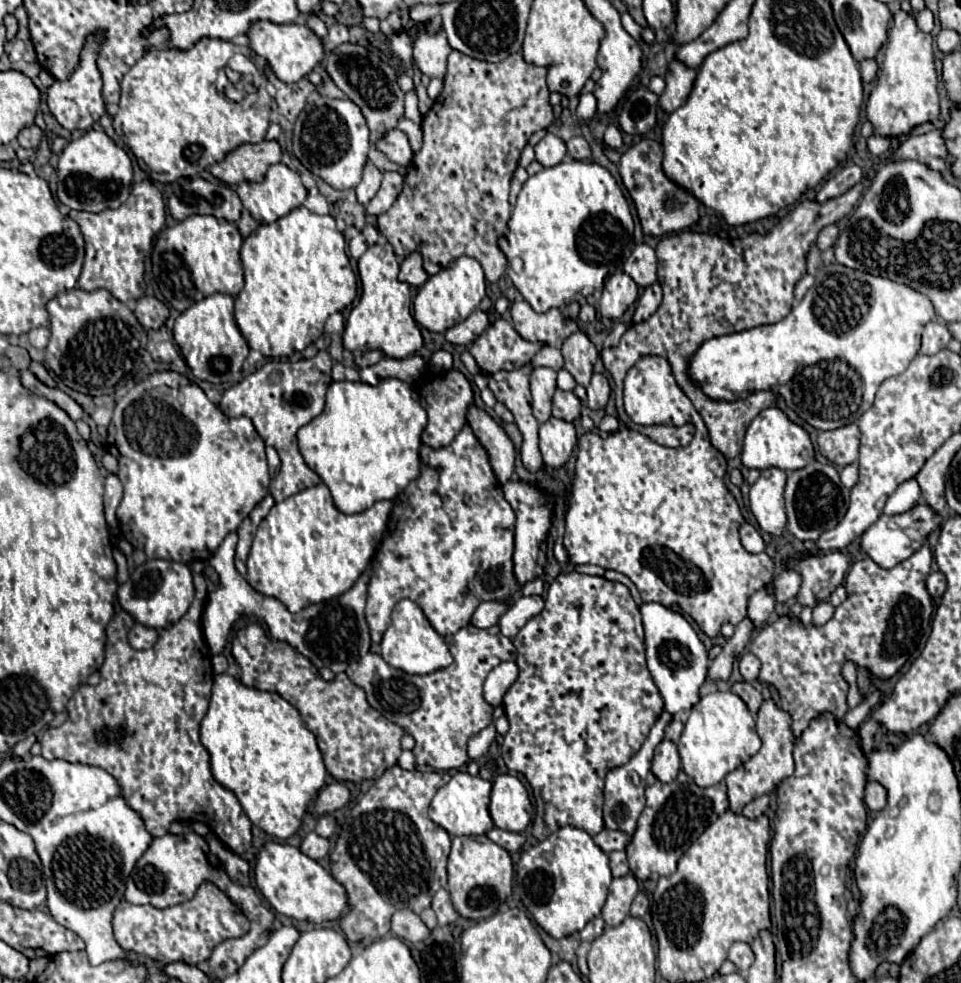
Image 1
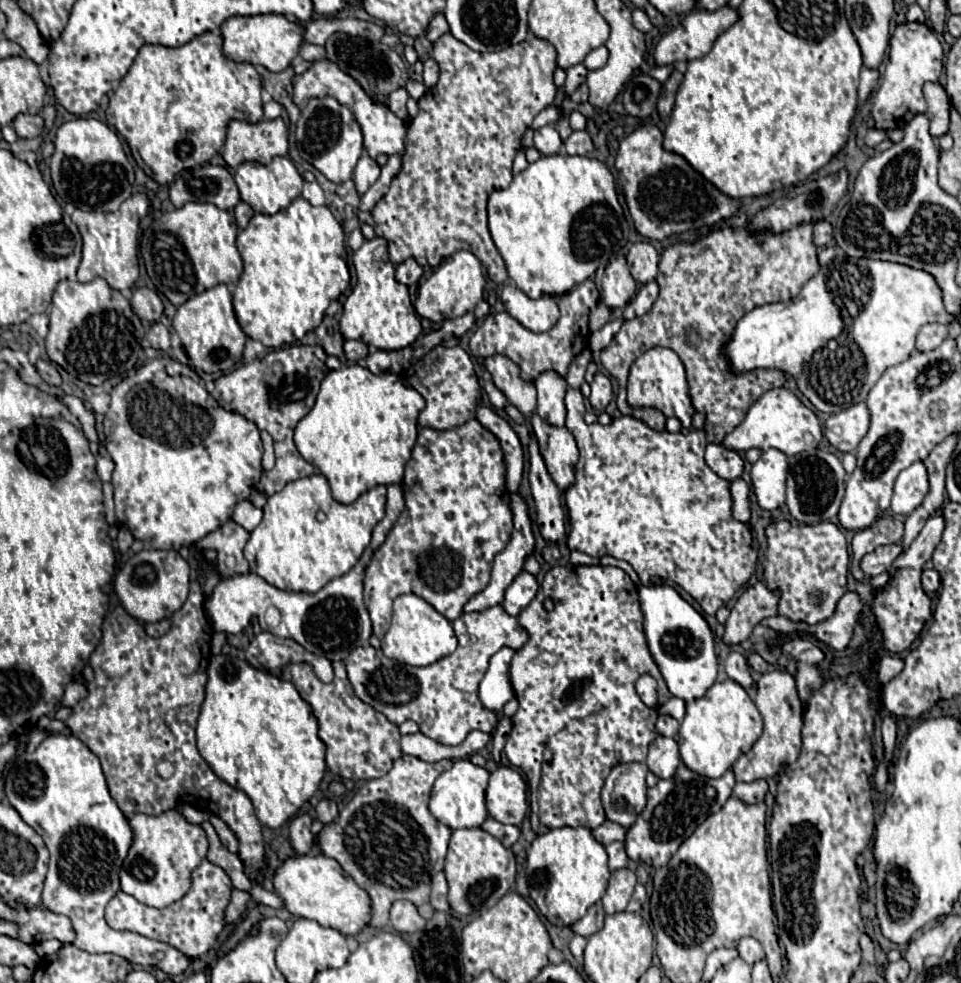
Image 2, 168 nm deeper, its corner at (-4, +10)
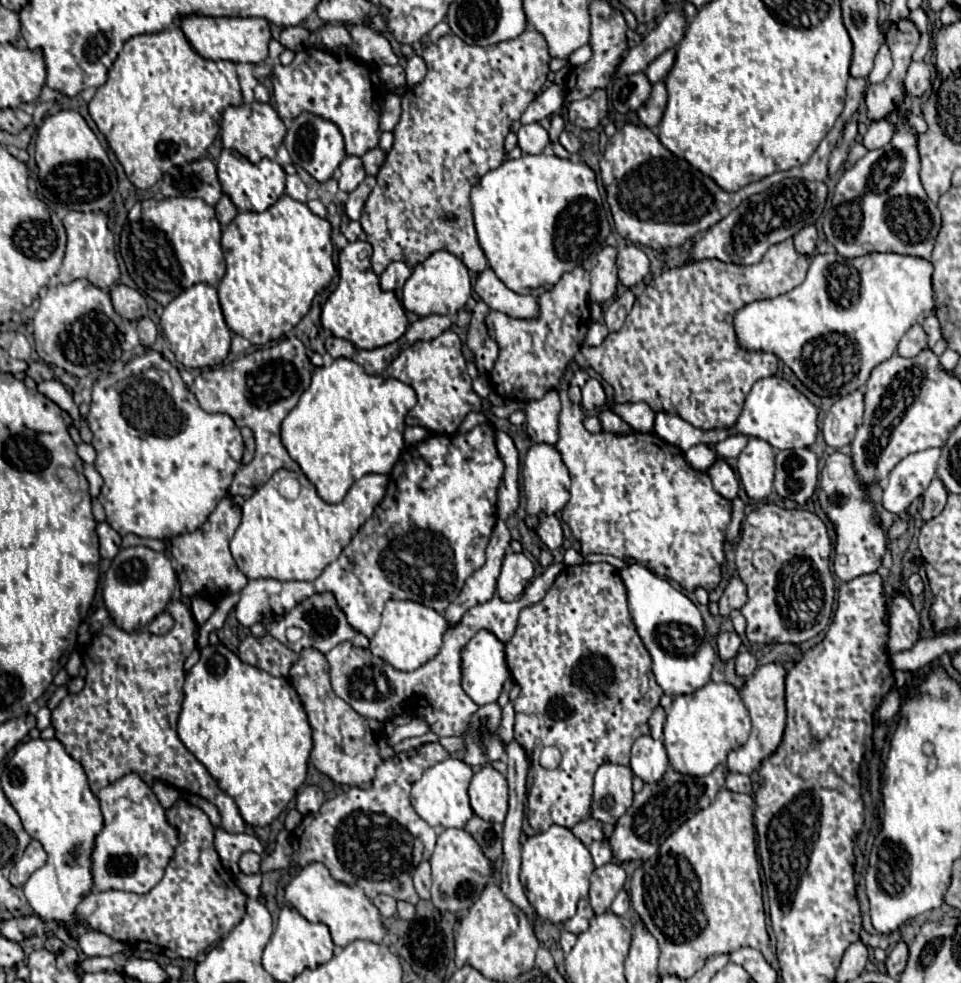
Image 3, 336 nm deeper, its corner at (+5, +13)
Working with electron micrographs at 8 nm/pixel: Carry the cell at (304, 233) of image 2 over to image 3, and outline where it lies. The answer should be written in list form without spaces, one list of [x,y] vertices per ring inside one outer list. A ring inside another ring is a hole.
[[[280,196],[264,212],[238,212],[238,216],[222,232],[222,252],[226,260],[226,274],[218,286],[218,298],[224,320],[234,334],[244,336],[252,344],[266,344],[278,340],[282,330],[294,328],[310,310],[314,296],[328,286],[336,268],[332,262],[330,222],[312,214],[306,204]]]

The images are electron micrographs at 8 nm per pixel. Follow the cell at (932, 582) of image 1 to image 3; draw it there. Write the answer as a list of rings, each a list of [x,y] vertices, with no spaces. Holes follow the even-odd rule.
[[[912,574],[912,576],[906,580],[906,588],[908,588],[908,592],[910,592],[912,596],[920,596],[920,594],[924,592],[924,582],[922,582],[922,578],[920,578],[918,574]]]

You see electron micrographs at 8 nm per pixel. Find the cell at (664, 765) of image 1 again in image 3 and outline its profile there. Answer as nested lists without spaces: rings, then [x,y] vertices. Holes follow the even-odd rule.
[[[640,736],[632,746],[630,768],[634,776],[638,776],[646,784],[660,782],[668,768],[664,744],[660,740],[654,740],[652,736]]]

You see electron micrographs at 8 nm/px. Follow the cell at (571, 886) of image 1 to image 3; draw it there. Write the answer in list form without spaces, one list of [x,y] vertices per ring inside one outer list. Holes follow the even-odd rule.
[[[550,826],[546,832],[530,836],[522,844],[522,872],[520,880],[526,888],[528,902],[534,906],[540,918],[552,924],[562,924],[576,912],[576,902],[588,896],[588,876],[594,870],[592,856],[588,848],[562,826]]]

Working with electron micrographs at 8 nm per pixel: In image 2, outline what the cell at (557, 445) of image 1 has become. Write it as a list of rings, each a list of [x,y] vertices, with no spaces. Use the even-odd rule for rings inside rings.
[[[537,413],[531,417],[531,425],[539,439],[539,449],[545,459],[547,471],[561,491],[575,481],[575,463],[579,457],[573,433],[567,427],[555,427],[543,421]]]

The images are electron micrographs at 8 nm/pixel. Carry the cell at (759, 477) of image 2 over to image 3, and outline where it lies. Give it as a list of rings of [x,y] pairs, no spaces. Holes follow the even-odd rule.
[[[750,438],[738,456],[740,483],[752,500],[764,500],[772,492],[774,450],[760,438]]]

